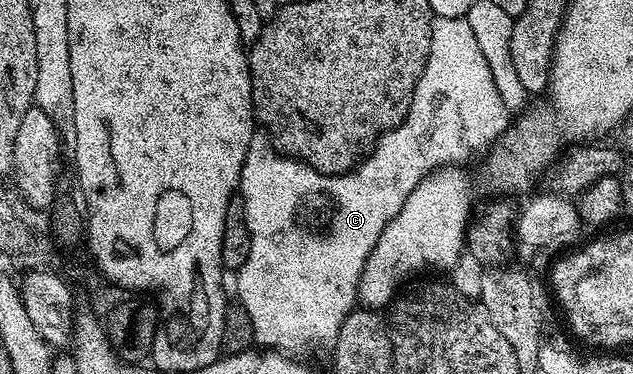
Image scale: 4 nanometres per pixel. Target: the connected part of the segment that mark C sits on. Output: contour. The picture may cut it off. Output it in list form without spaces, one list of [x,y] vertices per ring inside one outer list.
[[[436,17],[432,20],[432,32],[430,33],[430,53],[426,61],[426,69],[418,81],[418,85],[412,94],[412,104],[408,110],[408,115],[400,122],[399,127],[393,131],[388,131],[380,136],[376,146],[356,164],[352,170],[344,175],[320,175],[310,165],[301,163],[298,159],[290,159],[280,154],[276,150],[271,138],[264,133],[253,134],[250,141],[250,149],[246,149],[246,161],[242,165],[240,174],[240,186],[238,188],[239,198],[244,200],[244,212],[246,213],[246,223],[252,234],[250,241],[250,257],[246,257],[246,265],[242,265],[240,271],[235,272],[236,291],[240,294],[238,299],[239,306],[250,313],[250,321],[254,321],[254,337],[256,343],[261,348],[271,349],[293,357],[303,356],[303,351],[311,349],[315,343],[320,343],[323,339],[328,341],[335,340],[338,329],[346,316],[354,310],[358,303],[360,294],[360,278],[362,269],[370,257],[370,253],[376,248],[377,241],[380,240],[382,229],[395,215],[406,205],[410,193],[418,184],[431,175],[432,172],[440,170],[441,167],[451,167],[453,165],[468,165],[475,155],[483,156],[497,141],[503,139],[504,132],[510,126],[510,112],[507,105],[502,101],[498,93],[498,85],[490,71],[490,65],[486,63],[486,57],[482,55],[482,48],[478,45],[477,38],[474,37],[474,29],[470,29],[467,18],[464,17]]]

